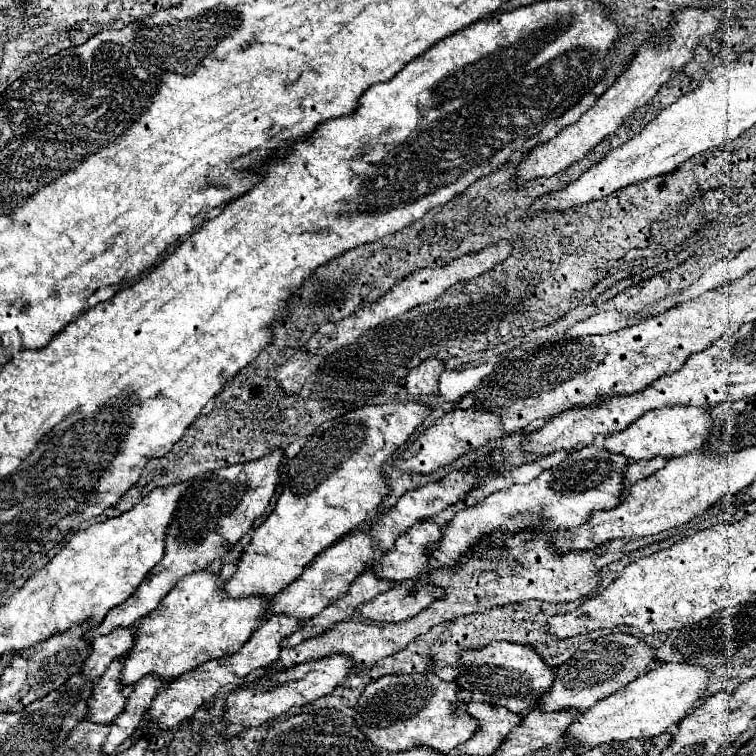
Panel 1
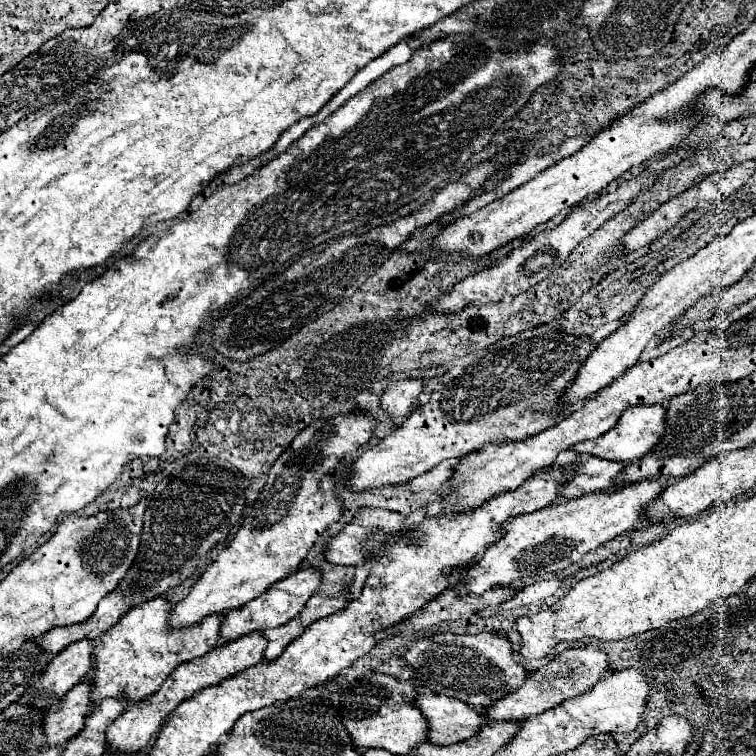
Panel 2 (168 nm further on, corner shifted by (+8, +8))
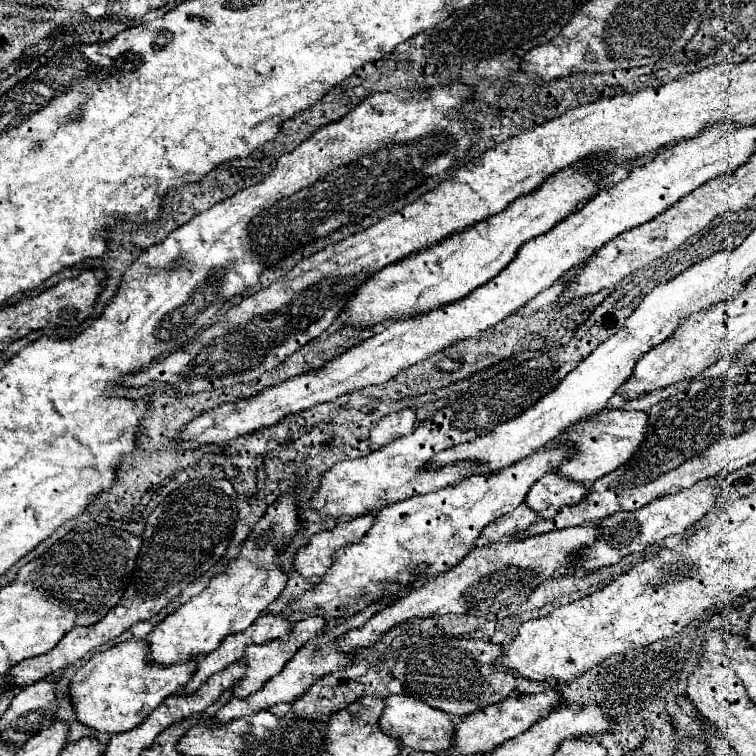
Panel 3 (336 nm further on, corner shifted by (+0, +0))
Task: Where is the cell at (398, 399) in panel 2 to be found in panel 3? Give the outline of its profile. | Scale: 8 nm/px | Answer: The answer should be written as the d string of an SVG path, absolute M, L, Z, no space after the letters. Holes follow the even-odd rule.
M403 409L393 415L385 415L369 433L371 447L383 447L399 437L409 435L415 429L415 409Z

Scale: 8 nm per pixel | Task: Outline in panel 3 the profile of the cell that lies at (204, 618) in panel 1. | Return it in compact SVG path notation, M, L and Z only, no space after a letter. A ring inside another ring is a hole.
M131 639L103 653L95 653L75 673L67 697L75 709L75 717L79 723L91 727L95 733L107 735L131 731L141 725L165 697L183 691L185 683L193 677L197 661L159 667L155 663L145 661L145 651L145 639Z

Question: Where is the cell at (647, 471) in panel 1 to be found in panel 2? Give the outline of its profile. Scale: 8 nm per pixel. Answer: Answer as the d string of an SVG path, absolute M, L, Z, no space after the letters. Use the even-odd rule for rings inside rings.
M591 457L587 461L583 461L571 481L565 485L565 489L561 491L563 499L571 499L571 497L579 497L591 491L607 491L615 485L615 479L625 473L627 463L621 461L607 461L607 459L599 459L599 457Z

